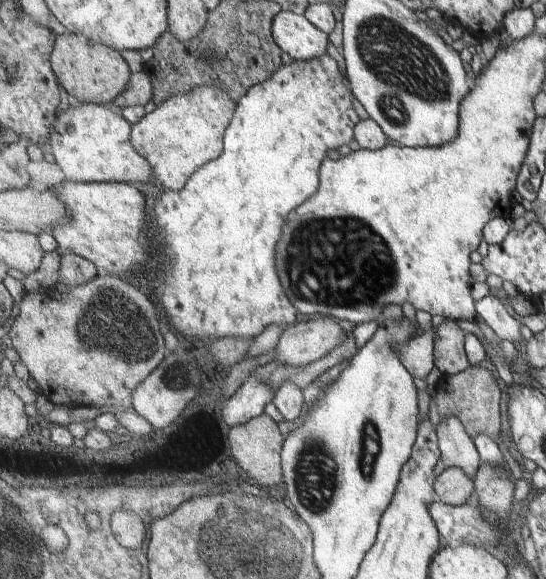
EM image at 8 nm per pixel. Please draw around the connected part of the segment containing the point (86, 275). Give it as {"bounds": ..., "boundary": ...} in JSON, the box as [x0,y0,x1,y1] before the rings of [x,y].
{"bounds":[60,252,100,287],"boundary":[[[73,252],[62,256],[60,265],[60,282],[68,287],[87,285],[100,274],[95,263]]]}

